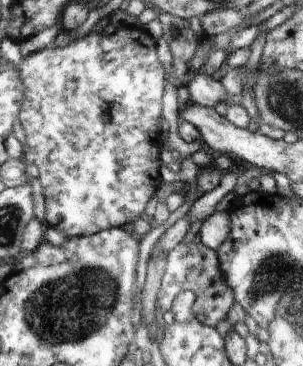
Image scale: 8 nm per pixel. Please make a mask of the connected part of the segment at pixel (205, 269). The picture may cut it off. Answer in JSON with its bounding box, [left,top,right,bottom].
[157,240,235,328]

